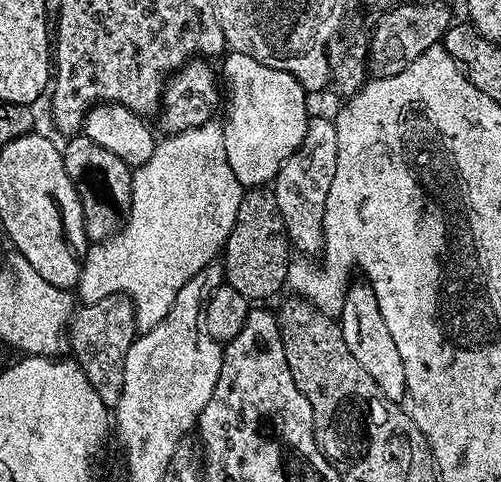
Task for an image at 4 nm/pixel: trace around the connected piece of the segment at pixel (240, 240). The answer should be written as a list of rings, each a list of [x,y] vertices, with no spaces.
[[[267,186],[245,190],[242,205],[238,205],[238,217],[230,237],[224,242],[222,266],[227,286],[238,289],[249,301],[268,299],[281,290],[288,282],[290,244],[282,212],[278,209],[276,195]]]

